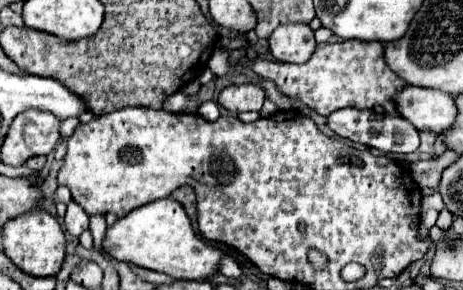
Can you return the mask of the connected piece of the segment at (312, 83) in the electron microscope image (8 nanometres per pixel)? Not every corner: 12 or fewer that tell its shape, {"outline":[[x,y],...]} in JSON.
{"outline":[[380,42],[320,44],[306,64],[230,64],[214,50],[208,68],[236,66],[312,108],[384,106],[406,86]]}

